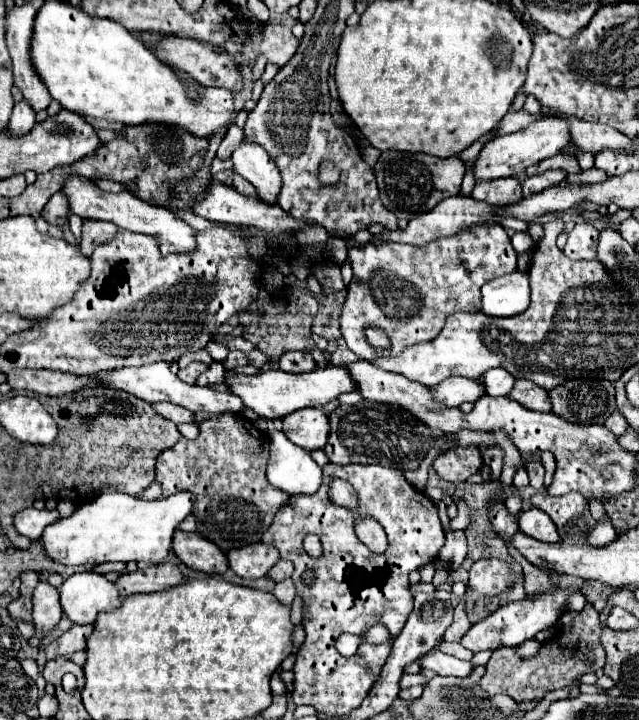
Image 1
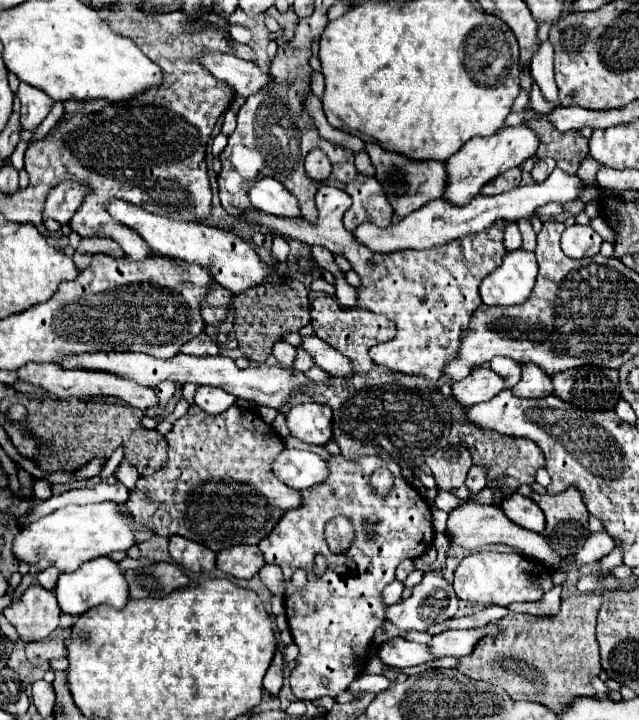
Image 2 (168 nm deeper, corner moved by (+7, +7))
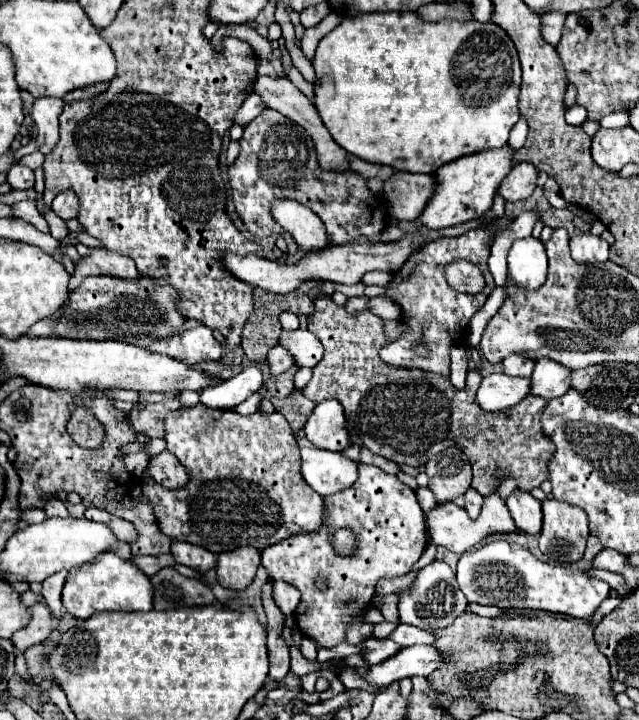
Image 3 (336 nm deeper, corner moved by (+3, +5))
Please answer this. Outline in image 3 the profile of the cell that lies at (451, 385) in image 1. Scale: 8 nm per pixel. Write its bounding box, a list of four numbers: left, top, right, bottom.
[477,374,531,412]

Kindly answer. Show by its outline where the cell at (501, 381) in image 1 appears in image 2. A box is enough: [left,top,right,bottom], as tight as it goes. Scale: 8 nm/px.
[489,358,521,388]

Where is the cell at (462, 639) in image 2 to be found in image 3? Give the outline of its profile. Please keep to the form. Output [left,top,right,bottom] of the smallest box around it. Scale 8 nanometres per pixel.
[361,646,443,688]

